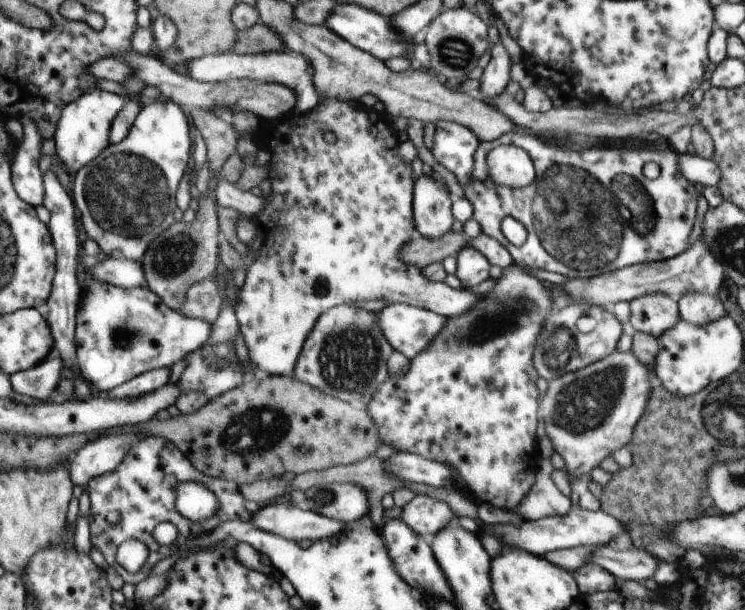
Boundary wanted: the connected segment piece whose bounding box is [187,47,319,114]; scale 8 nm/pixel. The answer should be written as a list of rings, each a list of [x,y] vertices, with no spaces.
[[[289,48],[280,51],[269,51],[261,54],[243,54],[223,53],[218,55],[207,55],[188,63],[189,76],[204,83],[220,83],[233,79],[243,80],[251,79],[254,81],[263,81],[266,83],[277,83],[288,86],[295,91],[297,95],[297,108],[303,114],[307,114],[315,108],[318,102],[318,94],[315,90],[314,74],[311,61],[301,53],[293,54]]]

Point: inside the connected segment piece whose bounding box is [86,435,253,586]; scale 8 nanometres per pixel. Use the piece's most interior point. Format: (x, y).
(129, 503)

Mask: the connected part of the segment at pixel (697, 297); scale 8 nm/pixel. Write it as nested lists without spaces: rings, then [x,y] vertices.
[[[685,293],[676,303],[681,320],[691,325],[705,325],[726,316],[721,301],[711,295]]]

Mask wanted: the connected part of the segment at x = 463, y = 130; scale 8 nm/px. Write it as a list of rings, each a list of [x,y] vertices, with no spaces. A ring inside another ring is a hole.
[[[435,121],[434,130],[434,144],[430,150],[433,158],[454,174],[462,188],[470,185],[477,136],[469,128],[451,121]]]

